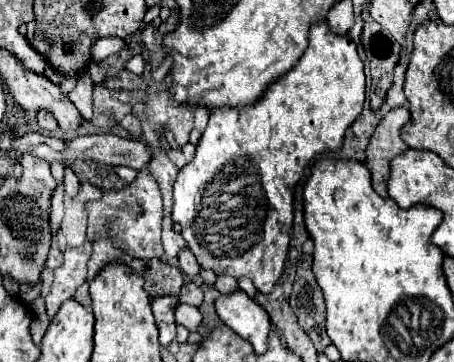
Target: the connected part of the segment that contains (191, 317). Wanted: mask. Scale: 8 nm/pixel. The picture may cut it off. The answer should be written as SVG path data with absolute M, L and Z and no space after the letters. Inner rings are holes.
M178 306L176 308L176 324L188 328L190 332L194 332L202 322L202 316L200 316L200 310L196 306Z

